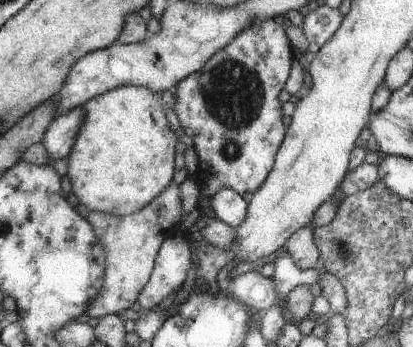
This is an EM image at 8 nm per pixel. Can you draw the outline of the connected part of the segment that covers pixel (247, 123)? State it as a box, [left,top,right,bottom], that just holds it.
[172,19,292,198]

